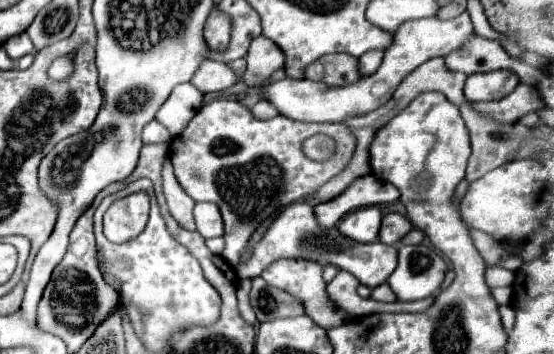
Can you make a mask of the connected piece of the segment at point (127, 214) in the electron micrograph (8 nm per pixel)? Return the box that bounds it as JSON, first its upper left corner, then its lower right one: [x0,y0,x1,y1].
[104,193,150,243]

